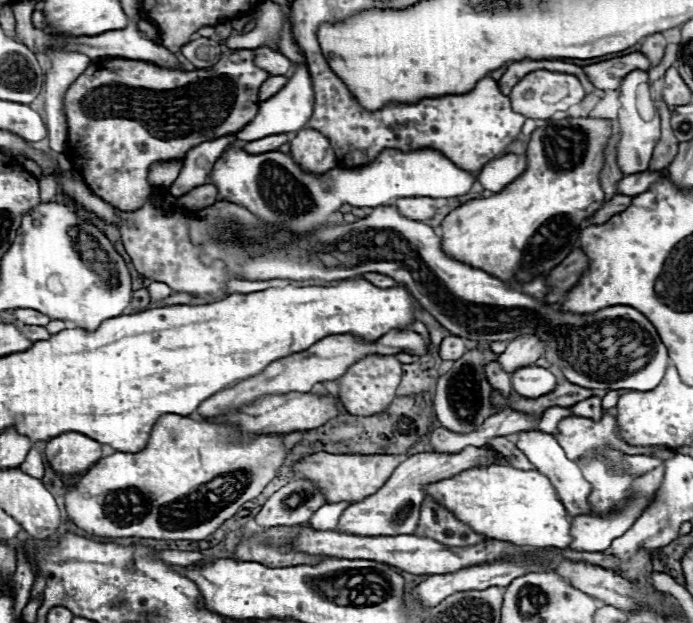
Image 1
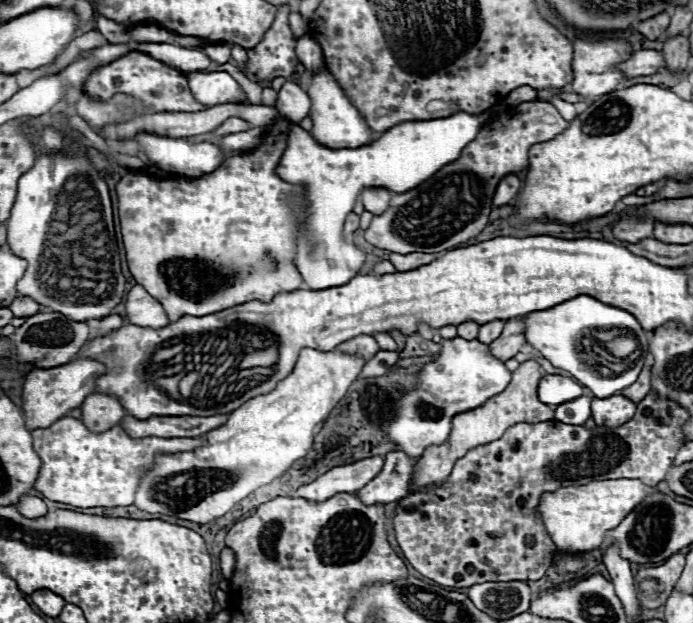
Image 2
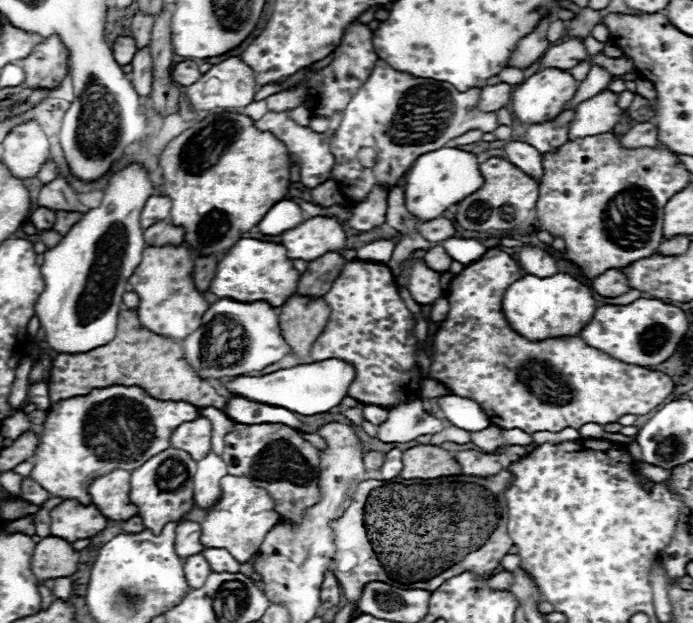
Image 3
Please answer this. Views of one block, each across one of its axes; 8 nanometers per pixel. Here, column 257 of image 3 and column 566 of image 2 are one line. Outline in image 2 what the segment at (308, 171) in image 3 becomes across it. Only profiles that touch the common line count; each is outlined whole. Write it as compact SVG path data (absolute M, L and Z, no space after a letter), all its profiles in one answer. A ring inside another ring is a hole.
M534 100L510 108L506 114L486 124L474 142L462 150L462 156L456 162L438 170L418 188L404 194L392 194L390 208L384 214L372 218L364 238L376 248L396 254L436 254L474 238L488 222L492 196L502 176L508 172L526 170L530 146L552 140L566 128L568 122L548 102Z

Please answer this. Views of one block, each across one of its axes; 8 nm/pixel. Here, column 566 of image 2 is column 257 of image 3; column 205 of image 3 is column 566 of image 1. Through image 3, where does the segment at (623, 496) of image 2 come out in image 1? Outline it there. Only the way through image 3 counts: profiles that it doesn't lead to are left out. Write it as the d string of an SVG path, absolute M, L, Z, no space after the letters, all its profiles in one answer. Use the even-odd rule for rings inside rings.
M506 464L470 468L426 484L424 494L446 506L460 522L466 522L476 534L484 534L486 538L534 548L566 548L572 542L566 510L550 480L536 470L516 470Z

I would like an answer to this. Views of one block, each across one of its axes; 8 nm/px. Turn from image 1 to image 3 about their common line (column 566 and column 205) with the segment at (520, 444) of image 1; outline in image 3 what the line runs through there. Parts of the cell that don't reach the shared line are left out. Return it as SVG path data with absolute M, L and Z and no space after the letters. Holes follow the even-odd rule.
M210 452L208 458L198 460L198 470L194 474L194 502L200 510L206 512L220 500L220 478L226 474L226 464L214 452Z

